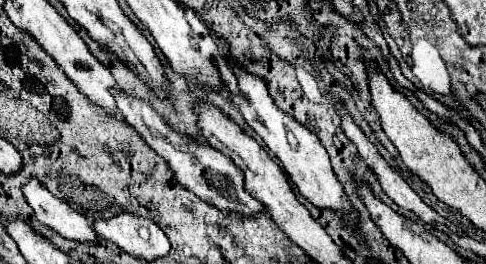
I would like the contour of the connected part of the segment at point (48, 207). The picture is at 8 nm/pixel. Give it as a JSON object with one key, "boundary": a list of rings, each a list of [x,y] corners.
{"boundary":[[[31,177],[23,187],[23,197],[35,211],[39,223],[51,227],[55,233],[75,241],[95,241],[97,235],[93,225],[87,221],[85,215],[71,209],[65,201],[59,201],[47,187],[43,187],[37,177]]]}

